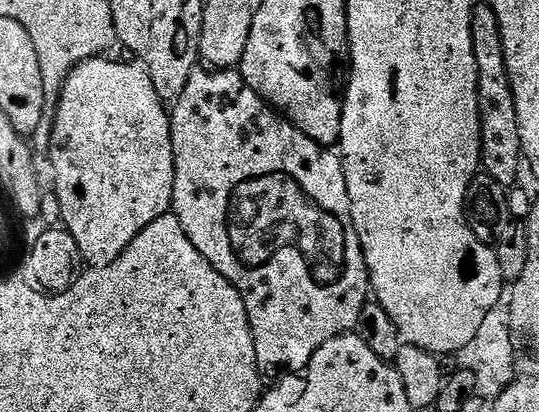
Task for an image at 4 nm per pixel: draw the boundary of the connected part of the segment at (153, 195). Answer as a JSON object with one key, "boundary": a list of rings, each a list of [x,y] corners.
{"boundary":[[[92,59],[83,61],[73,72],[67,76],[67,81],[63,84],[63,91],[57,98],[59,106],[55,109],[55,121],[51,125],[51,143],[49,154],[51,153],[51,169],[55,172],[55,184],[53,190],[60,200],[62,224],[65,226],[70,238],[79,249],[79,256],[88,266],[96,269],[104,269],[109,263],[113,263],[157,219],[168,216],[172,212],[171,200],[173,199],[173,183],[175,182],[175,156],[171,146],[171,118],[168,110],[155,93],[155,88],[150,81],[140,79],[134,81],[131,73],[119,61],[103,61],[107,59]]]}

